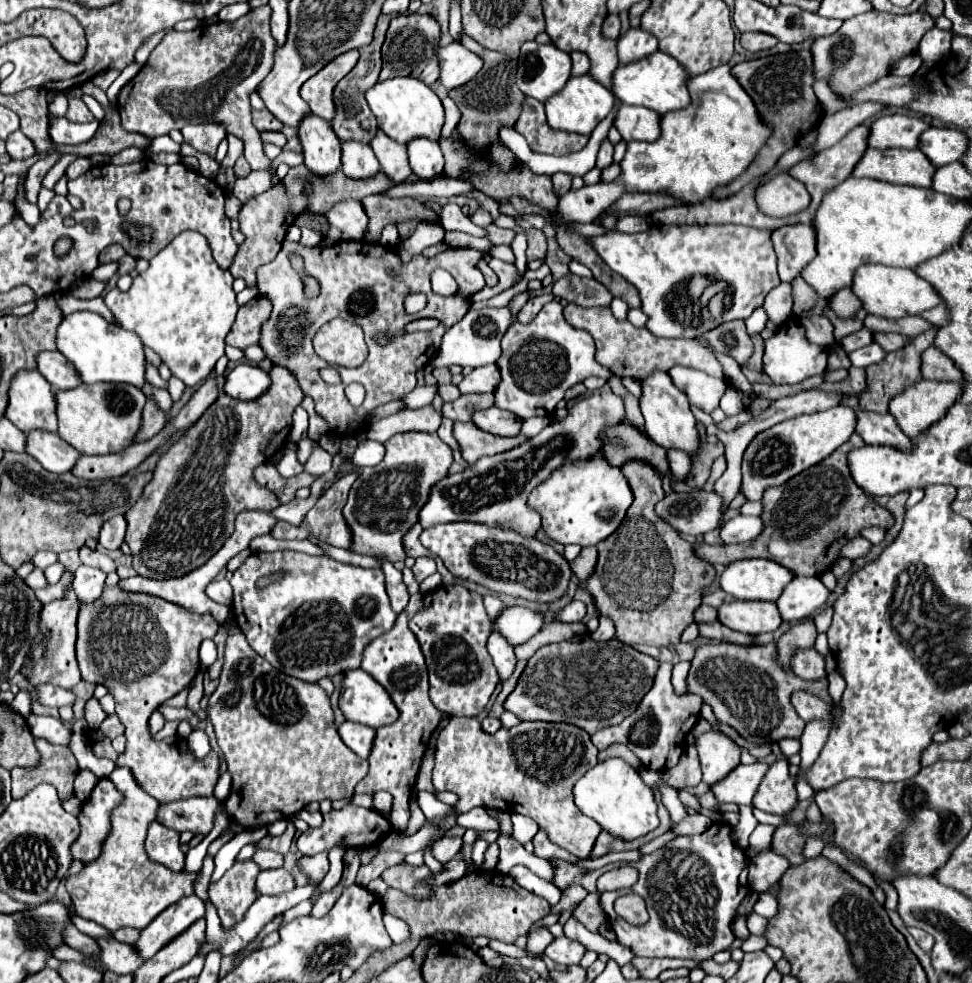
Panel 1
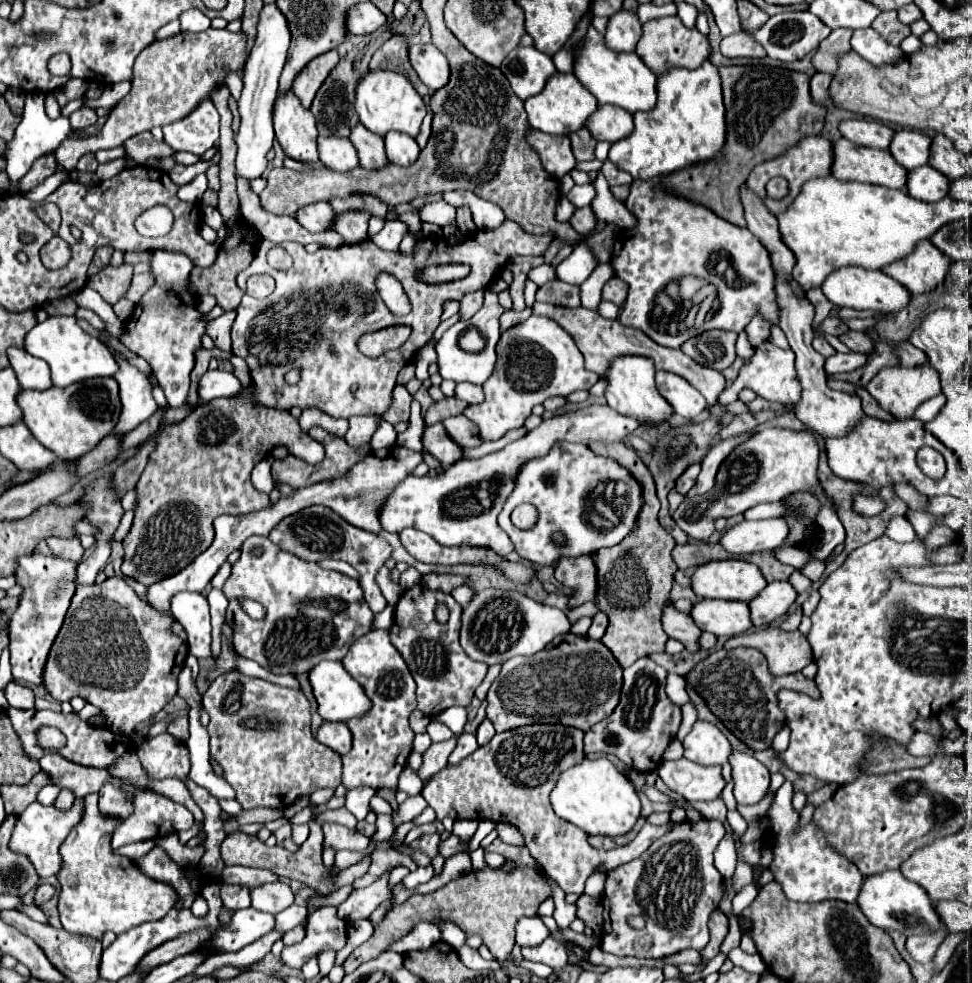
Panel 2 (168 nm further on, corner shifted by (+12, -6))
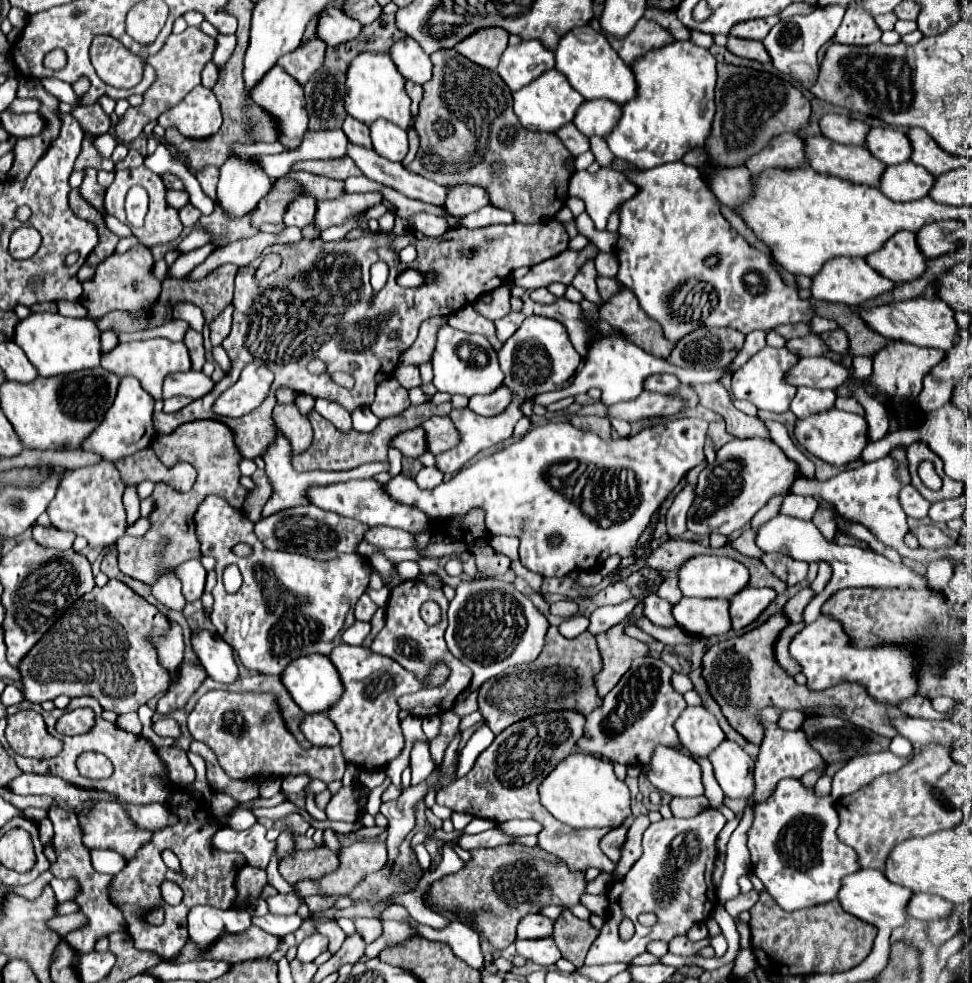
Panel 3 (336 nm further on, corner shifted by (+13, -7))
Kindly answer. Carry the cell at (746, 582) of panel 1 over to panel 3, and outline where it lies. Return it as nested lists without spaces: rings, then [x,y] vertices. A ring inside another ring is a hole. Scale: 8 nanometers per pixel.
[[[700,554],[682,564],[678,578],[684,596],[730,600],[748,586],[750,574],[746,566],[732,558]]]

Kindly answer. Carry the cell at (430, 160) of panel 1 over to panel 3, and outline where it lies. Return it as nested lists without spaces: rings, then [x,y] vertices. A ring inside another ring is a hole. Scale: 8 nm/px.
[[[378,118],[370,124],[370,140],[374,150],[392,162],[402,162],[408,152],[408,136],[406,130]]]

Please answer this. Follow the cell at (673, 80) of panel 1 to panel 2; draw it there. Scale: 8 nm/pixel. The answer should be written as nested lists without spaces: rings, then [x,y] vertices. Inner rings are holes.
[[[593,25],[587,29],[587,43],[575,61],[575,77],[597,97],[599,105],[615,105],[629,113],[651,111],[657,105],[657,75],[635,53],[615,53],[603,45]]]

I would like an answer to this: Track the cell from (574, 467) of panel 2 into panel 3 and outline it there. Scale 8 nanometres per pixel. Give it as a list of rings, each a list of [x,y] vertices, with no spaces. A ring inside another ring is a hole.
[[[676,418],[672,422],[644,428],[628,438],[612,438],[610,442],[604,442],[598,434],[578,430],[568,422],[548,422],[532,428],[512,446],[462,468],[452,480],[442,482],[432,490],[422,490],[414,480],[404,476],[394,476],[382,486],[390,498],[418,508],[430,520],[452,520],[466,516],[472,508],[482,508],[484,524],[490,534],[516,536],[520,540],[522,566],[542,576],[562,578],[572,570],[596,572],[614,554],[622,558],[632,556],[640,536],[666,496],[678,486],[688,470],[706,460],[702,452],[706,432],[708,422],[702,418]],[[552,536],[560,536],[558,546],[550,544]]]

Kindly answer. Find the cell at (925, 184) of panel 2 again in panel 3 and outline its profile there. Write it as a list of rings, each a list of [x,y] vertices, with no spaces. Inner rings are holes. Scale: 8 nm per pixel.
[[[902,162],[886,166],[880,176],[878,190],[894,202],[912,202],[928,196],[928,190],[934,182],[934,176],[914,162]]]

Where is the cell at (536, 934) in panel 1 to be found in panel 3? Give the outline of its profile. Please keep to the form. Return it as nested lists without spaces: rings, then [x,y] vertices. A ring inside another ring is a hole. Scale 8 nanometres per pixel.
[[[528,914],[518,924],[518,938],[530,938],[530,940],[546,938],[552,936],[552,930],[554,930],[554,920],[546,918],[544,914]]]

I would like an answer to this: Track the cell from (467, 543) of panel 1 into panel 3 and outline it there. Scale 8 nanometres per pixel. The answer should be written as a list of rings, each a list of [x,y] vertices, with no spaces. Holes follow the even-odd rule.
[[[390,526],[368,528],[364,534],[364,542],[376,548],[414,548],[414,538],[410,538],[410,532]]]

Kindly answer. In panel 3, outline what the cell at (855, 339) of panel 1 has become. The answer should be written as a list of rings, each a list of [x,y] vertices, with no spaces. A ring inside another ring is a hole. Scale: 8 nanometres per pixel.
[[[812,334],[802,336],[802,338],[790,338],[786,342],[786,348],[798,356],[822,356],[824,352],[828,352],[826,344],[818,336],[812,336]]]

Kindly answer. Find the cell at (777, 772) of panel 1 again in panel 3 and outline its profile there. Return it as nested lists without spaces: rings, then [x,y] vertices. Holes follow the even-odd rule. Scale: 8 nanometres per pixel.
[[[722,740],[708,756],[714,776],[730,798],[748,798],[754,790],[754,760],[732,740]]]

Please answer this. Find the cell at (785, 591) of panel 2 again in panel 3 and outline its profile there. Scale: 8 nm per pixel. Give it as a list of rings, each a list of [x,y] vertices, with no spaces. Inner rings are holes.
[[[742,588],[734,598],[730,598],[730,620],[732,630],[742,630],[754,622],[760,612],[776,598],[776,592],[770,588]]]

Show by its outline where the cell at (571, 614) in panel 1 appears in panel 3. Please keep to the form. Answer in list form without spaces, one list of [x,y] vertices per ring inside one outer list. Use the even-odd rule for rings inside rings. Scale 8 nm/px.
[[[480,578],[458,584],[448,608],[446,644],[472,670],[472,686],[480,688],[488,678],[502,674],[504,668],[534,662],[542,652],[546,630],[546,616],[512,584],[500,578]]]

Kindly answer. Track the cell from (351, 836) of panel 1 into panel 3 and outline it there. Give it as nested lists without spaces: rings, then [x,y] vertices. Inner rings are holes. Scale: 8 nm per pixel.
[[[360,784],[340,788],[332,796],[332,800],[328,802],[328,806],[326,806],[328,820],[354,822],[360,816],[360,812],[362,812],[362,808],[358,806],[358,800],[362,800],[364,796],[368,796],[368,792]]]

